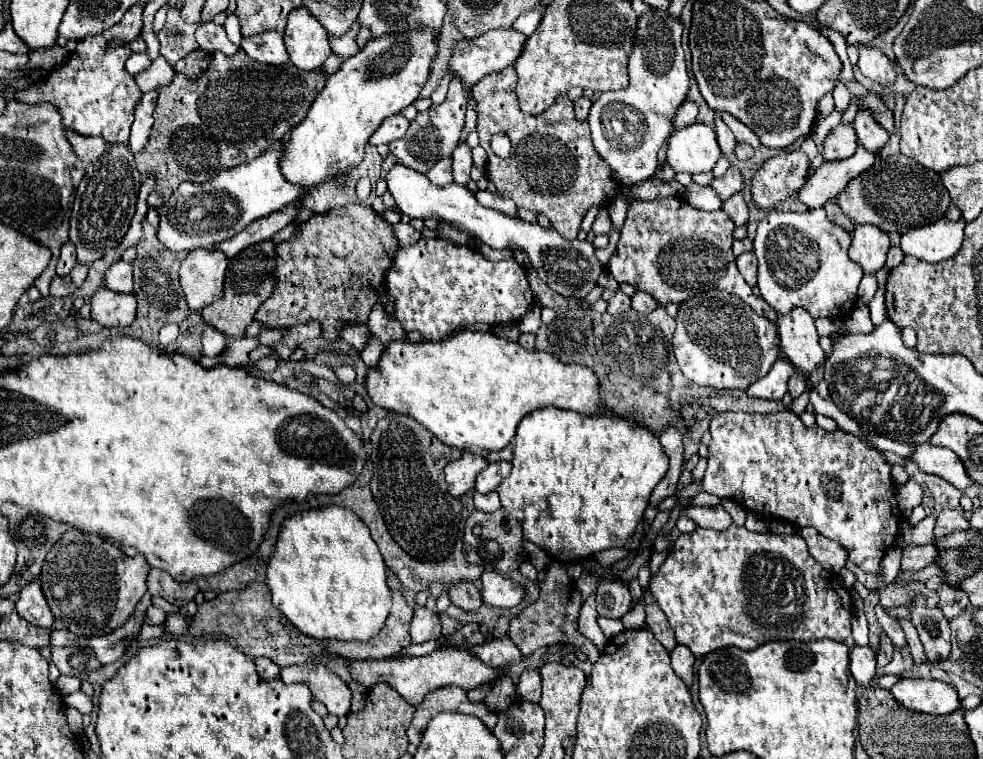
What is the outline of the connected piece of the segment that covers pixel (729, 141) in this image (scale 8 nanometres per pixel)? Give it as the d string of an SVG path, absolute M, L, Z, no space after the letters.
M716 113L716 123L714 123L714 127L716 127L716 135L718 135L718 145L720 145L720 149L722 149L722 153L724 155L734 155L734 149L736 149L736 139L732 137L732 131L724 125L724 121L720 119L720 113Z

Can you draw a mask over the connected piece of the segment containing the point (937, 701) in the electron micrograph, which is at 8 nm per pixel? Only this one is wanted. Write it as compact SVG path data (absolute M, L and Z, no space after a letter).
M900 679L890 691L900 705L920 713L946 715L960 707L956 689L938 679Z

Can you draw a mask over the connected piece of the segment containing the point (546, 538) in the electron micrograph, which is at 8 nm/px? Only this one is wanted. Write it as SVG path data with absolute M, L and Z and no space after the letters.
M544 407L524 417L514 437L512 473L498 485L502 507L524 527L524 537L558 561L588 559L610 547L624 547L640 523L652 489L668 469L668 455L660 439L628 417L580 415Z

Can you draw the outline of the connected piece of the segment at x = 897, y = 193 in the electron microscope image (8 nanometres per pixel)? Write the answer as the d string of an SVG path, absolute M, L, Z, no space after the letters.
M892 155L888 159L878 159L874 167L854 177L834 203L854 225L868 223L886 233L896 231L902 235L908 229L918 229L938 221L950 205L950 195L940 185L940 175L936 171L924 169L904 155Z

